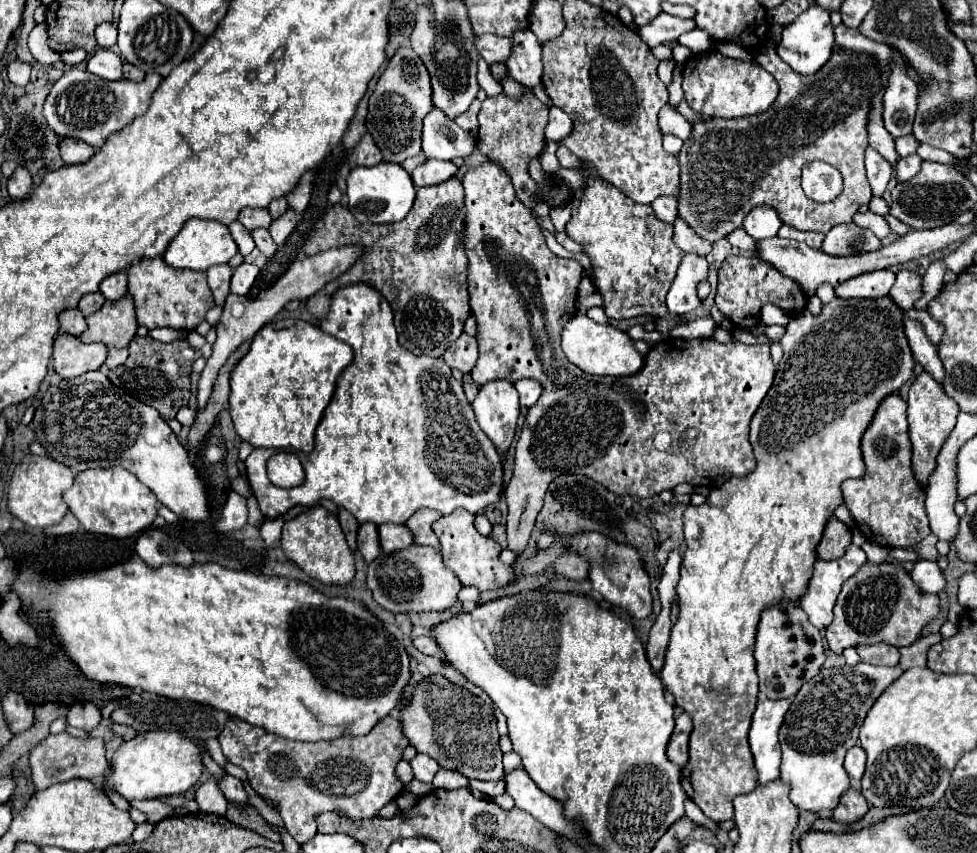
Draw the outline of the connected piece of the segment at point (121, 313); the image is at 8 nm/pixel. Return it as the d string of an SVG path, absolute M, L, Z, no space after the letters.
M126 294L124 298L114 300L114 302L106 300L104 306L102 306L96 314L86 316L86 324L88 324L86 332L80 336L82 342L88 342L88 344L90 344L90 342L102 342L102 344L106 344L106 346L126 348L126 346L130 344L130 340L134 338L136 328L138 328L136 318L134 318L134 300L132 300L132 296Z

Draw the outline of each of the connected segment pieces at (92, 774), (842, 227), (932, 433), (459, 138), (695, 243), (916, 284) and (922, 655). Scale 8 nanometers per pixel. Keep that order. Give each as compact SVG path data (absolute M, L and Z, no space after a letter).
M66 732L50 734L38 746L30 750L30 766L36 790L48 788L56 782L66 782L70 778L88 778L98 782L98 762L96 758L106 758L106 744L102 738L74 738Z
M838 224L826 234L822 252L832 256L850 256L876 250L880 244L882 242L870 230L858 228L856 224Z
M922 372L910 386L910 394L908 394L912 468L914 468L914 478L922 490L928 488L928 478L932 476L932 470L936 468L940 446L944 446L944 442L948 440L948 434L956 424L956 416L958 416L958 404L944 394L940 384L928 372Z
M432 108L424 116L422 128L422 152L426 158L436 160L452 160L468 156L476 146L476 140L470 132L464 132L454 120L440 114L440 110Z
M676 222L674 242L684 252L696 252L696 254L702 254L702 256L710 254L710 250L712 250L712 246L708 242L704 242L686 222Z
M910 270L898 272L896 274L896 282L890 290L890 296L894 298L894 302L902 308L902 310L910 310L920 298L922 298L924 290L922 290L922 276Z
M920 638L918 642L906 646L906 648L900 648L900 654L902 654L902 660L900 660L900 668L902 670L910 670L914 666L920 666L924 668L926 666L926 650L930 648L930 642L926 638Z

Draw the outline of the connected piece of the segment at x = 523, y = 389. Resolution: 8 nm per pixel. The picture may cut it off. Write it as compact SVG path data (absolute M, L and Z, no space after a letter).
M518 380L514 386L520 394L520 404L526 406L526 408L530 408L540 398L540 394L544 390L542 384L536 382L536 380Z

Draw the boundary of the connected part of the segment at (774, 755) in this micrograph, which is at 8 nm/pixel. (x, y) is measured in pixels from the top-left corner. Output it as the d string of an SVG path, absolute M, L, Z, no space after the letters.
M760 698L756 712L752 716L750 726L750 748L754 754L758 784L766 784L780 776L780 742L778 732L784 722L784 714L788 712L792 700L770 700Z

